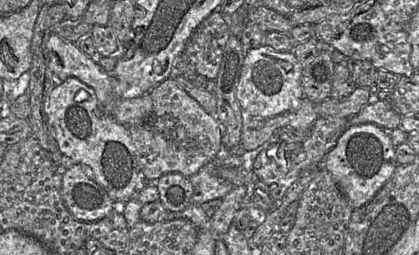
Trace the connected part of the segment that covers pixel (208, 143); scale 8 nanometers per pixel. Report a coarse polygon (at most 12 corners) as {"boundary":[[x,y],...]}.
{"boundary":[[167,78],[127,126],[148,183],[223,148],[215,115]]}

